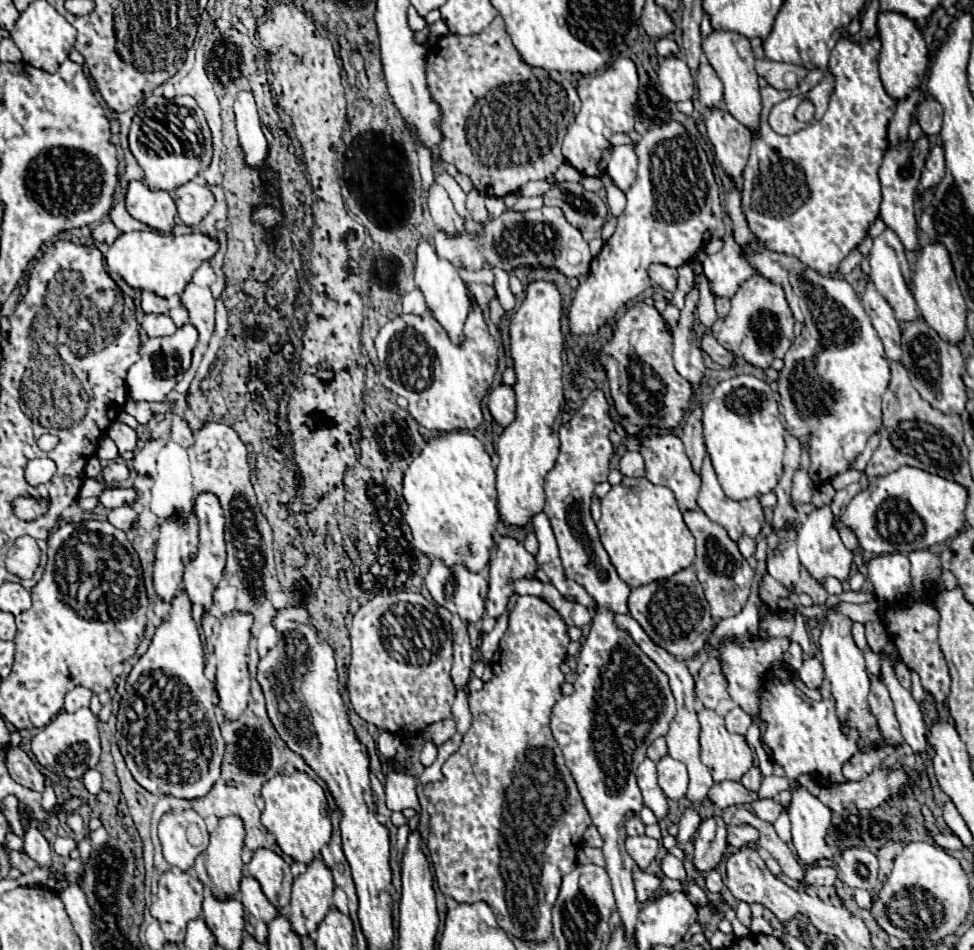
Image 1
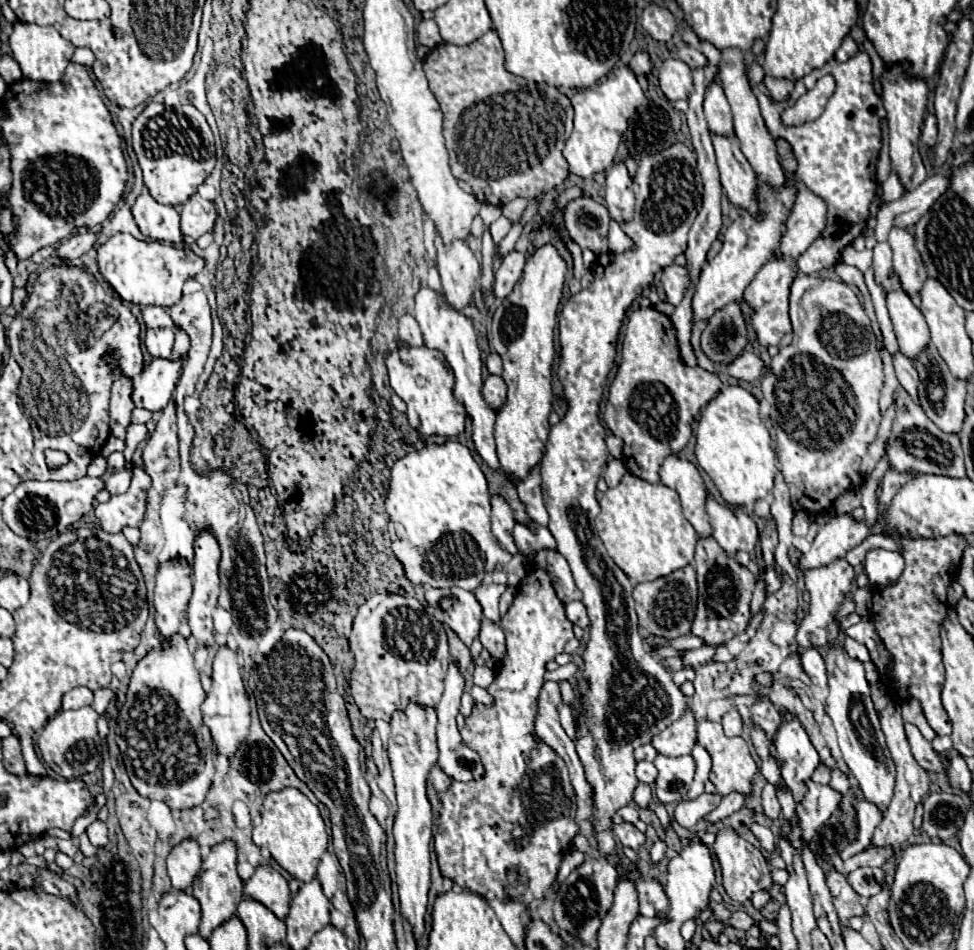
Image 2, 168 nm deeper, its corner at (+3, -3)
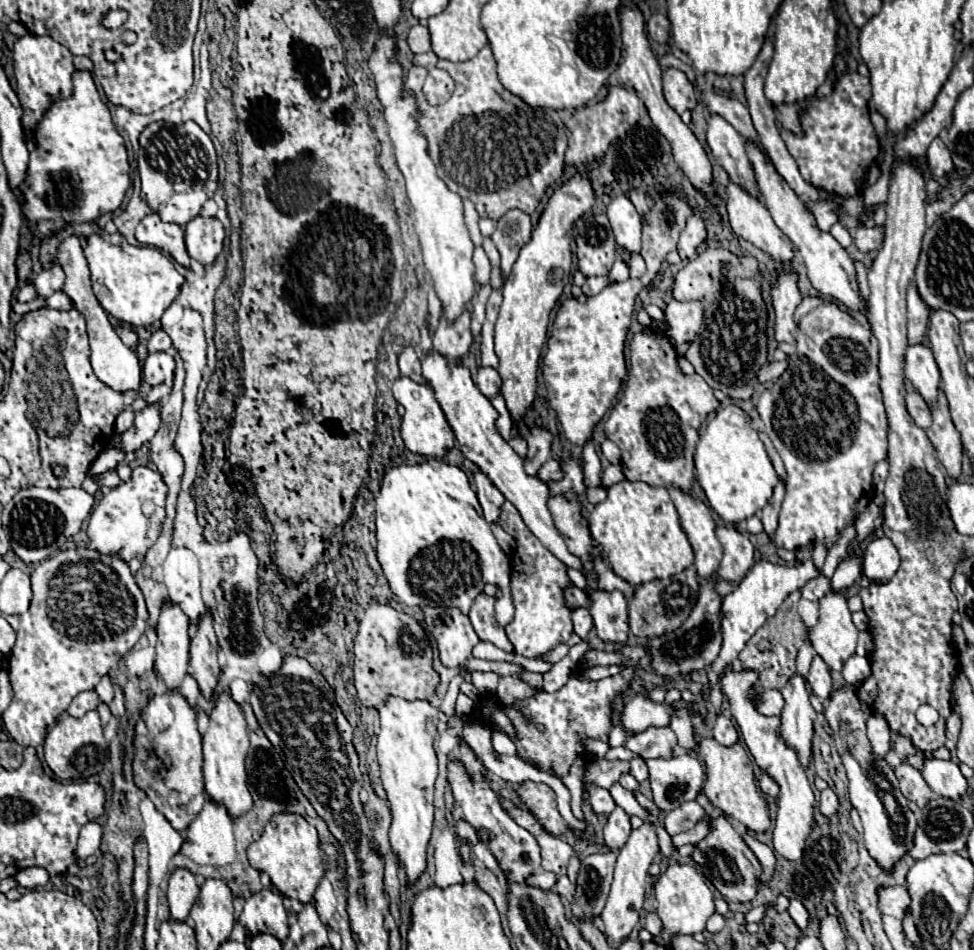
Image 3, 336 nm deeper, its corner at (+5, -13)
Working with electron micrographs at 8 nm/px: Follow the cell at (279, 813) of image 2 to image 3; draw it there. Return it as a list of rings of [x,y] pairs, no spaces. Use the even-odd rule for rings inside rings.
[[[275,814],[265,826],[261,838],[249,846],[247,858],[255,870],[269,874],[273,886],[283,896],[295,898],[303,904],[313,902],[315,888],[325,876],[317,830],[313,830],[313,826],[309,826],[305,818],[297,818],[297,814]]]

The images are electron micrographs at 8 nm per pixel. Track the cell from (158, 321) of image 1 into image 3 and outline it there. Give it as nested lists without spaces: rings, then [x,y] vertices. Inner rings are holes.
[[[149,354],[143,366],[143,378],[149,386],[159,386],[163,382],[171,384],[175,374],[175,360],[171,354]]]

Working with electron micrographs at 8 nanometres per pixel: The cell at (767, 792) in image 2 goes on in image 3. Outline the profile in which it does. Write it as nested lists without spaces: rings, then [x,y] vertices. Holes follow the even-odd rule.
[[[761,770],[761,776],[759,776],[759,788],[761,788],[769,798],[775,798],[775,794],[779,792],[777,782],[775,782],[767,772],[763,772],[763,770]]]

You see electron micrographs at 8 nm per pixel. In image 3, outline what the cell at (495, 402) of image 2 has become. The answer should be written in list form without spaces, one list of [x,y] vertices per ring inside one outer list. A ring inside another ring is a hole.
[[[479,366],[479,374],[475,378],[475,384],[487,398],[493,398],[501,390],[501,376],[495,368]]]

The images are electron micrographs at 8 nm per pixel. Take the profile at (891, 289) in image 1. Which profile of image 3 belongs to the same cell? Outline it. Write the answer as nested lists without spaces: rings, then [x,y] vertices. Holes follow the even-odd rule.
[[[925,344],[907,348],[905,376],[911,380],[915,390],[923,396],[927,406],[929,408],[935,406],[941,390],[941,376],[931,348],[927,348]]]

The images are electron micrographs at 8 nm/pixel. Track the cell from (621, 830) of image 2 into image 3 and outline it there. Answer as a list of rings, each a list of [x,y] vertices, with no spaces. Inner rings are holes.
[[[615,806],[615,810],[607,816],[607,824],[603,828],[603,836],[605,836],[605,844],[609,848],[619,850],[625,844],[625,838],[629,838],[631,834],[631,824],[629,824],[629,816],[625,814],[623,808]]]

